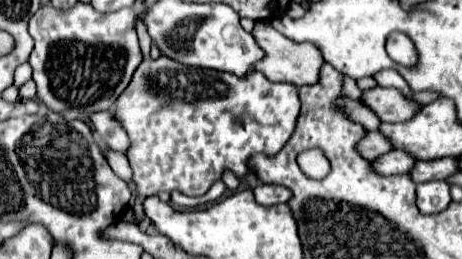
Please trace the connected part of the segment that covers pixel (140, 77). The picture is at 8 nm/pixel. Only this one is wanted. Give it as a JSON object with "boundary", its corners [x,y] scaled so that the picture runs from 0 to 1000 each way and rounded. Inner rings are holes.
{"boundary":[[[344,220],[335,236],[314,228],[297,259],[275,351],[266,351],[249,398],[249,452],[266,475],[266,498],[284,537],[275,614],[305,761],[374,730],[387,730],[400,753],[439,753],[457,707],[478,691],[483,653],[500,653],[513,683],[526,683],[543,598],[595,598],[621,552],[639,459],[647,452],[647,375],[639,328],[587,320],[574,290],[561,290],[561,274],[513,297],[504,282],[405,259],[374,228]]]}

